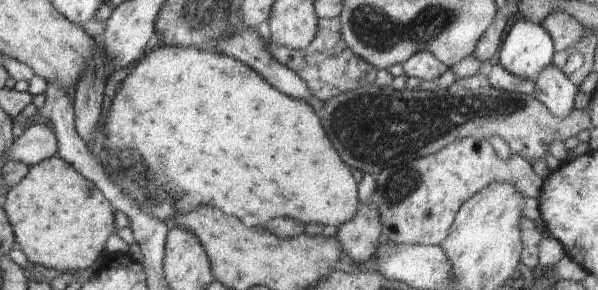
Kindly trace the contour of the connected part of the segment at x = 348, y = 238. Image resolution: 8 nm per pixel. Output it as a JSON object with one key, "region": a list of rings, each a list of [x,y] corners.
{"region":[[[360,201],[353,218],[339,227],[336,238],[354,263],[369,260],[383,238],[378,205],[374,201],[368,204]]]}

